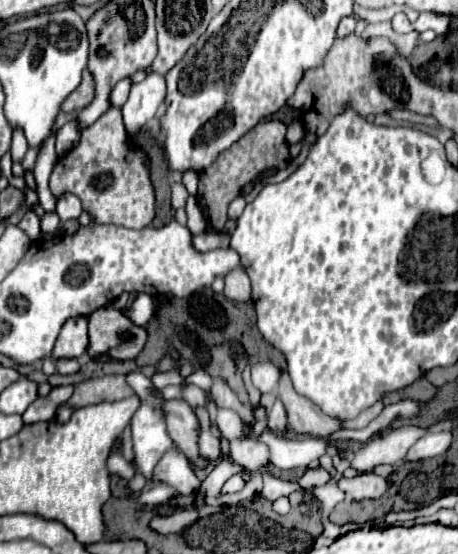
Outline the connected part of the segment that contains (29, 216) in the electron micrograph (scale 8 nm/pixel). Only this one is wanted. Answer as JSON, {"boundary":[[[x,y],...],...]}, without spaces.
{"boundary":[[[27,210],[25,216],[23,216],[21,222],[19,222],[19,228],[25,230],[31,240],[35,240],[35,238],[39,236],[39,232],[41,232],[41,230],[39,230],[39,216],[37,216],[33,210]]]}

